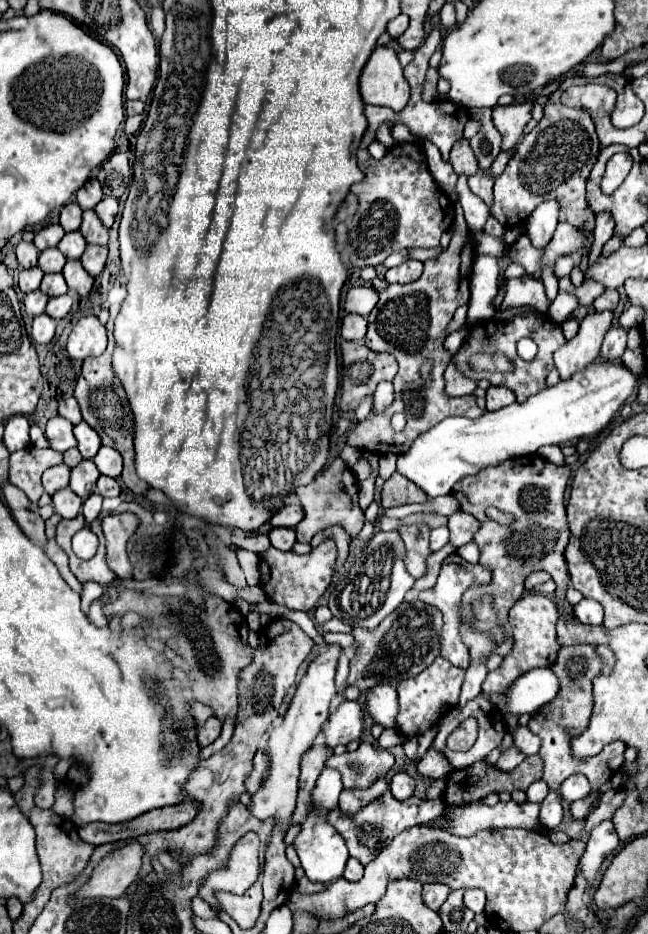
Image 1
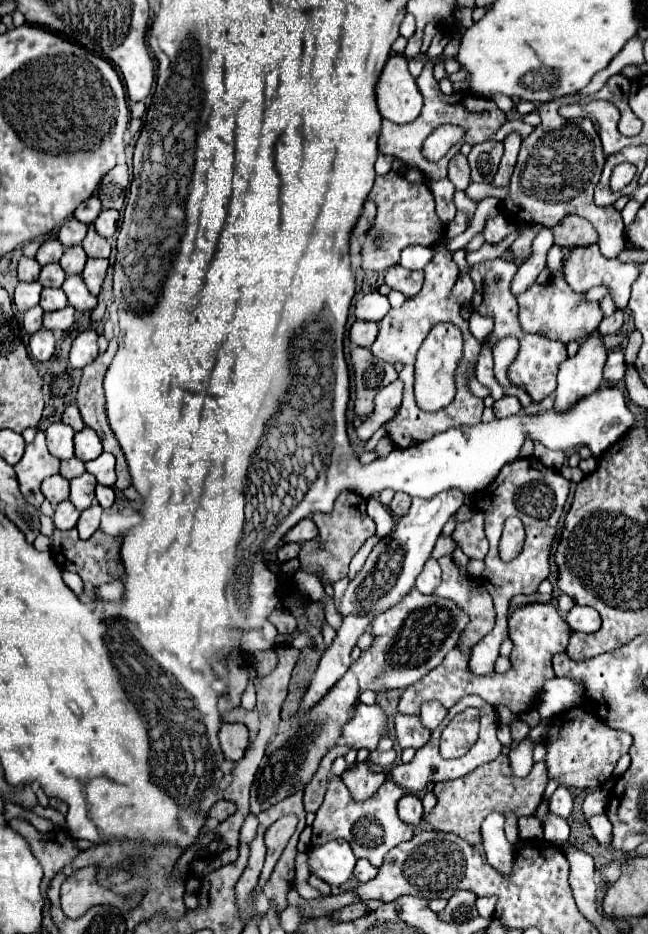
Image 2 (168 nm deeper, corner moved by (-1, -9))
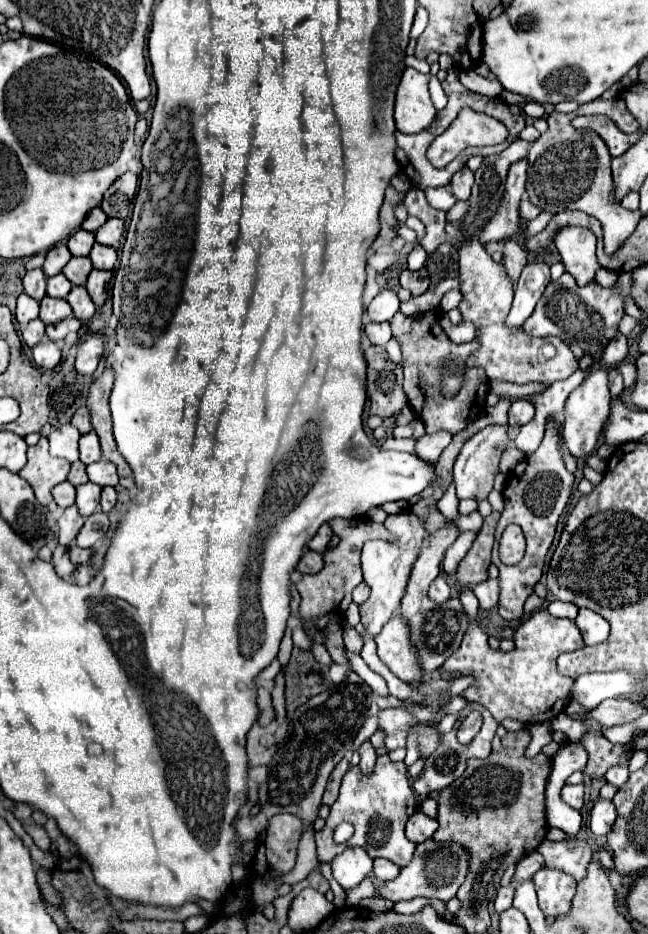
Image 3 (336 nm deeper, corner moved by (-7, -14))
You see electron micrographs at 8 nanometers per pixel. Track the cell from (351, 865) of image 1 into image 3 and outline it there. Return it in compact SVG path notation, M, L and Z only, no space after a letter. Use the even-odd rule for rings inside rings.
M376 858L374 860L374 876L378 880L394 880L400 874L400 866L396 866L394 862L386 860L386 858Z

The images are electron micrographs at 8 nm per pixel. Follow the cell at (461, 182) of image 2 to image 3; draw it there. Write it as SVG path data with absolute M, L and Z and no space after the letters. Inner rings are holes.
M464 166L462 170L456 172L456 176L450 182L450 190L456 200L468 200L470 198L470 188L474 182L474 174Z

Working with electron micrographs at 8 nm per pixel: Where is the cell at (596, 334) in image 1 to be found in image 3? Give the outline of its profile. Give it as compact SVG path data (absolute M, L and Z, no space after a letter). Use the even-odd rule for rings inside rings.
M604 368L592 370L584 382L568 396L566 408L564 408L564 426L562 426L562 438L564 446L574 458L586 458L598 444L598 436L608 420L610 414L610 392L608 392L608 372Z

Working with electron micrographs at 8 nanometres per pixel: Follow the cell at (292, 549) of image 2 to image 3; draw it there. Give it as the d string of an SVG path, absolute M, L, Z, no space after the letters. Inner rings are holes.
M308 550L302 560L298 562L298 570L302 574L316 574L320 572L320 568L324 566L324 560L322 560L322 554L320 552L314 552L314 550Z

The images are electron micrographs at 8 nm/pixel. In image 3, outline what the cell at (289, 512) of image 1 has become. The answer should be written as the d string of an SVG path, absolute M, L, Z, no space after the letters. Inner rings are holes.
M324 524L318 534L310 540L308 548L310 550L316 550L316 552L326 552L328 550L328 544L330 544L330 538L332 538L332 528L328 524Z

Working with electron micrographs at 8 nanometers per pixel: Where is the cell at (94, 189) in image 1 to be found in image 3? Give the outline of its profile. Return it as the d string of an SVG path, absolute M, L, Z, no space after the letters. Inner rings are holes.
M94 208L94 210L90 210L90 214L86 216L86 220L82 222L82 228L88 230L88 232L96 232L106 220L108 220L108 216L106 216L100 208Z

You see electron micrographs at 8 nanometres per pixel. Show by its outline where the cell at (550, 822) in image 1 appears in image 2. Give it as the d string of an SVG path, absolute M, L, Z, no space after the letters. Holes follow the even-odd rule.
M558 787L554 791L554 795L548 799L548 805L550 805L550 811L556 813L558 817L568 817L570 811L572 811L572 795L566 787Z

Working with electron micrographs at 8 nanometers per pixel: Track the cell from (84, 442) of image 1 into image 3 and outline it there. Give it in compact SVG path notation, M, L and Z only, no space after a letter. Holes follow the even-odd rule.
M88 432L80 438L80 460L84 464L92 464L92 462L98 462L102 456L100 452L100 444L98 444L98 436L96 432Z

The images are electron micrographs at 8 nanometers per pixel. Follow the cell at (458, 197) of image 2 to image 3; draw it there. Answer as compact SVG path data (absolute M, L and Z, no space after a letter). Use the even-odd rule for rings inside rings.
M428 188L426 198L436 210L444 210L444 212L448 212L456 204L456 200L452 198L452 192L448 188Z

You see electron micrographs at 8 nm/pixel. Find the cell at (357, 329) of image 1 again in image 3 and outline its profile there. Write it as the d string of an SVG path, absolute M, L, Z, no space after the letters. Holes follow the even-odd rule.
M370 322L370 324L366 324L364 332L370 338L370 342L376 344L376 346L384 346L392 338L392 330L390 330L390 324L388 322L382 322L382 324Z

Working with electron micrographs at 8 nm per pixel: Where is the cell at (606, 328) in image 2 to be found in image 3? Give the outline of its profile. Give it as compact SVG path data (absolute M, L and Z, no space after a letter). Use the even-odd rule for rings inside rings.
M618 334L604 350L602 358L600 358L600 364L602 366L610 366L610 364L620 364L624 362L628 354L628 344L626 344L626 336L624 334Z

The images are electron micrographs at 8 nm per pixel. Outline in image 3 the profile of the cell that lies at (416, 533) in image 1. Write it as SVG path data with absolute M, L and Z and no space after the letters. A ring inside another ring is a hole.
M438 576L438 578L432 582L432 586L430 586L430 590L428 590L428 598L430 598L432 602L436 602L436 604L444 604L444 602L450 598L450 586L448 586L448 582L446 582L444 576Z

